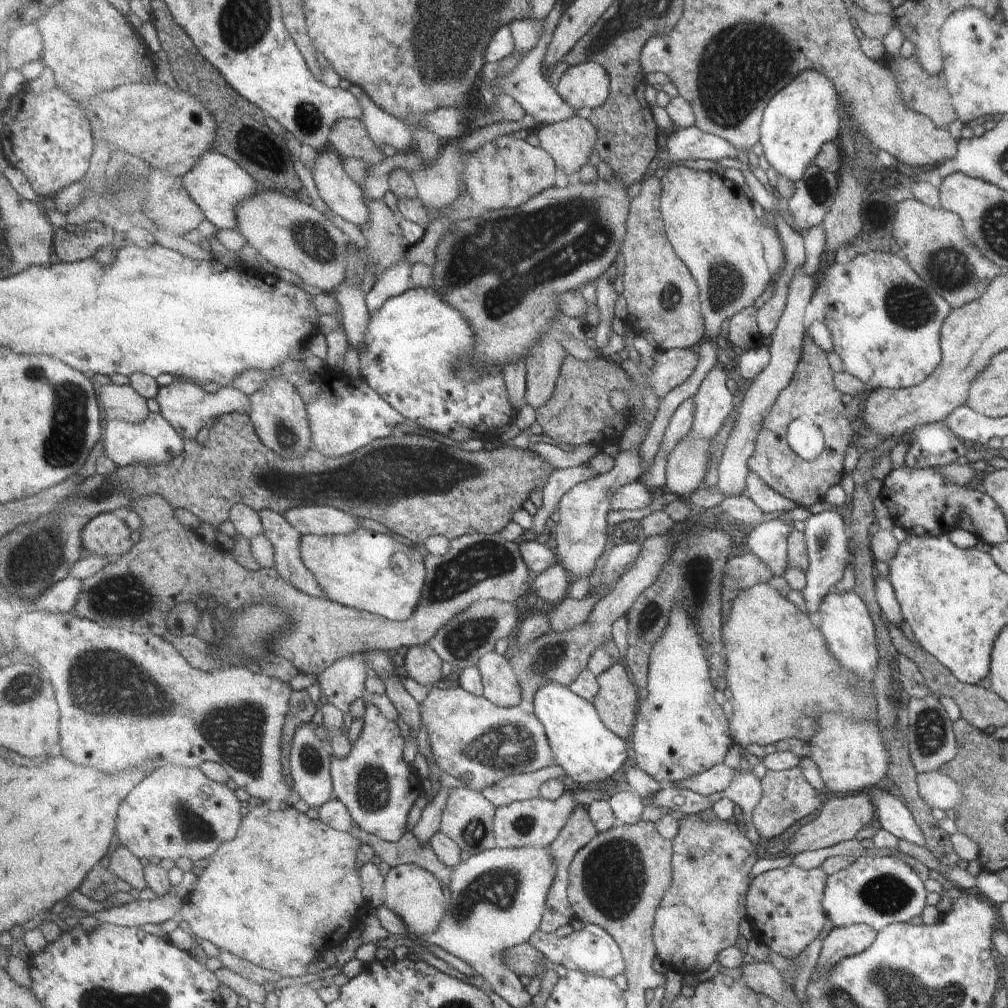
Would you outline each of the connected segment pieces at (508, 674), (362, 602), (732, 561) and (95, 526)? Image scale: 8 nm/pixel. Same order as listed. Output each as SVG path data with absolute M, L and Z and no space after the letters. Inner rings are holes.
M493 651L479 661L477 668L482 672L485 697L500 707L521 706L520 680L508 658Z
M359 528L346 535L302 535L301 558L315 575L324 596L392 620L408 621L426 588L426 558L415 548L381 533Z
M746 551L741 556L729 557L724 566L723 594L733 594L735 590L749 588L757 583L765 583L772 578L771 571L754 554Z
M101 513L87 523L82 532L83 544L89 555L116 559L133 548L131 527L118 515Z

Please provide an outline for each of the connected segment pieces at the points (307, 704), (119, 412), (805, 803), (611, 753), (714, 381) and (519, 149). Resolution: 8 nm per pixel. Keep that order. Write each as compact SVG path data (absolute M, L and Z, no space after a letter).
M307 689L293 691L290 700L290 712L286 716L286 724L282 732L282 763L288 782L291 782L290 754L295 733L301 725L315 723L319 717L318 703L311 700Z
M131 384L98 386L106 420L141 422L149 414L147 399Z
M798 766L782 771L766 770L759 782L761 798L752 810L752 823L764 842L773 836L779 836L799 818L822 810L823 802L819 798L819 793L803 778Z
M557 681L542 686L534 698L535 714L546 728L556 764L579 784L595 784L611 778L627 760L627 744L602 719L594 703Z
M713 367L705 378L700 382L698 391L695 393L695 424L692 430L704 437L713 437L721 428L723 420L729 416L733 407L737 404L738 395L730 393L726 387L727 376L724 367Z
M515 134L503 135L494 143L472 152L468 164L467 190L477 204L489 210L515 208L555 187L557 169L555 159L542 146L531 146L524 137Z

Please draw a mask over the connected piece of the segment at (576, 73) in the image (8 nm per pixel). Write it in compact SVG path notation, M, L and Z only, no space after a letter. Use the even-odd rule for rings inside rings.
M589 61L569 66L555 87L571 106L581 110L601 106L610 97L611 85L606 68Z

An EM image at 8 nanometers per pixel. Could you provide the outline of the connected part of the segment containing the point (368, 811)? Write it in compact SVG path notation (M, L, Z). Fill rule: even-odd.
M370 703L365 705L363 720L362 731L353 744L351 754L345 758L332 757L330 773L334 791L360 829L396 843L406 833L413 804L425 794L421 783L423 778L403 758L405 738L395 721L387 720L383 712Z

